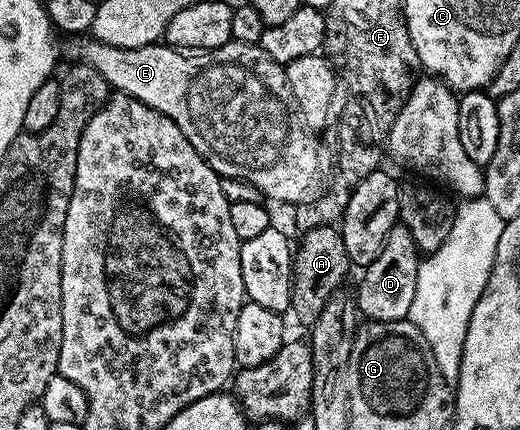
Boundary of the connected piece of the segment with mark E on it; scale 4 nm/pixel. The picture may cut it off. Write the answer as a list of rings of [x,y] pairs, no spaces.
[[[75,35],[68,41],[71,42],[67,45],[67,53],[72,57],[70,59],[72,62],[93,67],[106,79],[112,90],[129,95],[133,99],[153,107],[153,111],[173,119],[173,123],[177,123],[177,127],[181,127],[181,135],[185,135],[185,139],[189,139],[189,143],[193,143],[193,147],[205,159],[205,163],[209,163],[209,167],[213,167],[213,171],[219,174],[220,178],[232,177],[238,181],[249,183],[253,187],[257,187],[259,194],[266,198],[268,202],[284,201],[288,207],[301,205],[304,201],[312,200],[320,192],[319,145],[315,142],[315,139],[317,139],[316,134],[307,129],[301,120],[300,114],[295,110],[296,101],[291,93],[284,66],[277,64],[273,59],[269,59],[269,55],[265,55],[265,51],[260,49],[258,44],[250,45],[249,43],[229,40],[216,49],[184,51],[166,43],[156,43],[143,47],[113,47],[107,43],[94,40],[87,35]]]

